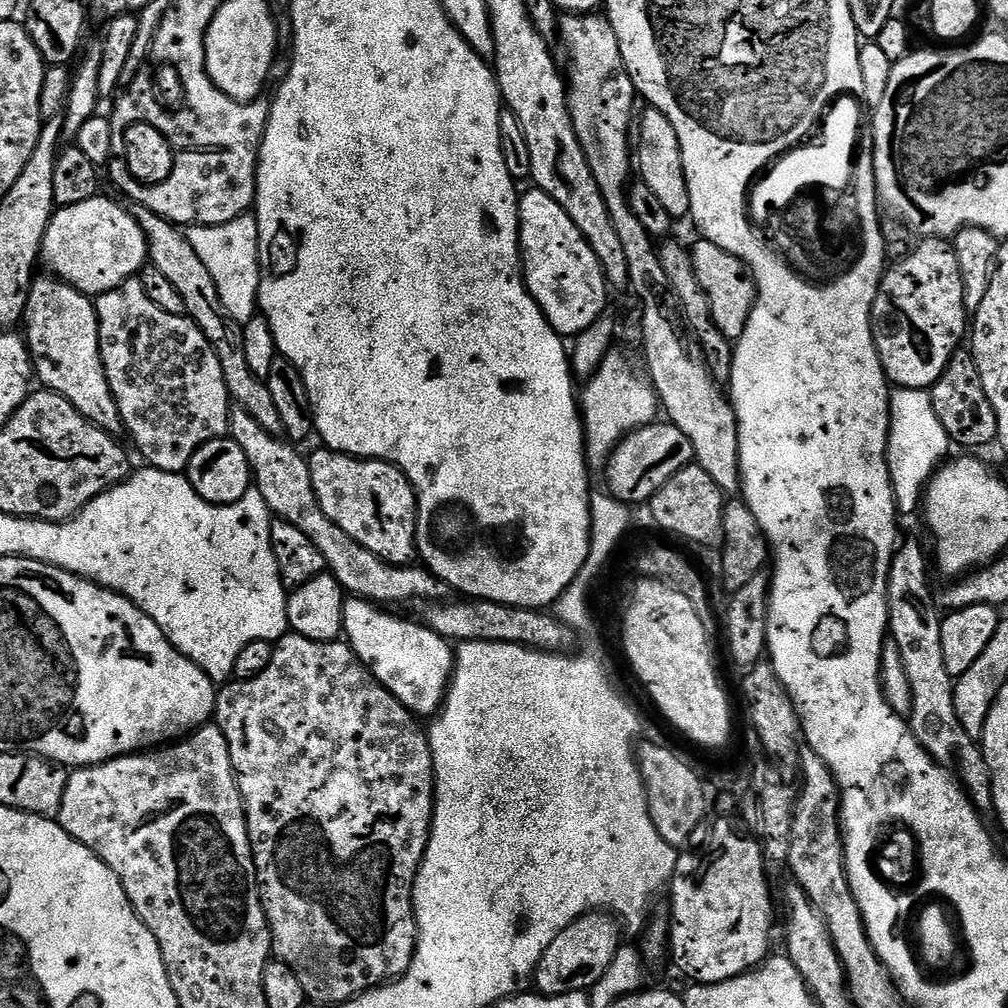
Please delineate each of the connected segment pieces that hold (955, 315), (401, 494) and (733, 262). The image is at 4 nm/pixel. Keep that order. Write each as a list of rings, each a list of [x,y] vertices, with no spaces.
[[[924,238],[919,241],[920,245],[909,254],[905,260],[900,260],[891,265],[884,273],[884,281],[880,284],[880,292],[876,295],[876,301],[872,307],[872,337],[876,343],[876,349],[880,355],[880,361],[884,367],[884,373],[888,375],[889,381],[896,388],[922,388],[931,389],[933,384],[938,382],[938,378],[946,370],[950,358],[965,343],[966,333],[970,328],[970,313],[968,307],[964,305],[964,287],[962,286],[962,270],[958,270],[958,258],[953,245],[944,238]]]
[[[320,446],[307,461],[314,494],[334,526],[346,530],[354,542],[388,564],[411,564],[417,559],[416,492],[399,468],[384,460],[346,456],[327,446]]]
[[[703,238],[691,245],[694,274],[698,274],[698,286],[706,294],[712,311],[712,321],[727,340],[736,341],[742,338],[742,330],[746,330],[746,322],[750,318],[750,310],[756,301],[756,284],[752,281],[749,265],[739,260],[734,254],[726,254],[722,246],[714,246],[714,242]]]

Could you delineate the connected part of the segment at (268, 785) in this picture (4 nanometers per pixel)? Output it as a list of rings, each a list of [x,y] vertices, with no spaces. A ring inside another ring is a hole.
[[[285,634],[282,639],[275,641],[274,658],[270,658],[270,666],[258,674],[258,678],[249,680],[236,680],[228,682],[217,691],[216,711],[214,713],[214,723],[216,727],[226,734],[226,742],[230,746],[230,762],[234,766],[236,775],[236,785],[240,791],[240,797],[244,803],[244,817],[248,823],[248,837],[252,847],[252,861],[256,867],[256,882],[260,889],[260,905],[264,908],[264,913],[268,919],[268,929],[272,935],[272,956],[281,960],[290,970],[294,970],[298,982],[302,982],[302,990],[309,1001],[316,1004],[336,1004],[342,1006],[347,1000],[353,1000],[356,996],[361,996],[363,992],[368,992],[371,988],[379,988],[380,985],[389,983],[404,975],[410,966],[410,962],[416,953],[416,911],[412,905],[412,887],[416,884],[416,871],[420,868],[420,863],[424,861],[424,852],[428,848],[428,836],[432,833],[432,813],[434,811],[434,789],[436,787],[436,775],[434,774],[434,758],[428,745],[427,731],[422,727],[421,721],[409,712],[390,690],[386,690],[375,680],[365,665],[354,654],[354,650],[346,642],[314,642],[310,638],[302,638],[295,634]]]

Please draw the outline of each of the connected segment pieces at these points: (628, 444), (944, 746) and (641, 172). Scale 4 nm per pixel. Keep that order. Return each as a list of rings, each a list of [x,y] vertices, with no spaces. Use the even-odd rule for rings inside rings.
[[[653,422],[645,428],[628,433],[617,444],[606,465],[608,484],[612,487],[609,488],[611,495],[624,504],[635,506],[643,500],[644,503],[651,501],[652,495],[662,490],[662,486],[666,486],[666,482],[670,482],[670,478],[674,478],[678,470],[682,470],[696,459],[696,451],[690,438],[686,438],[686,434],[678,430],[678,426],[670,422],[660,423]]]
[[[908,540],[892,555],[888,574],[888,631],[898,644],[913,695],[910,727],[914,738],[918,738],[932,759],[959,781],[977,812],[987,814],[993,811],[992,776],[984,761],[983,747],[962,730],[958,710],[954,710],[954,678],[942,659],[942,612],[934,592],[932,596],[928,568],[930,572],[929,557],[928,560],[924,557],[919,542]]]
[[[645,107],[645,112],[638,116],[638,132],[640,128],[640,149],[634,152],[634,164],[638,169],[639,183],[650,186],[664,208],[673,218],[687,217],[691,213],[690,190],[686,186],[686,170],[682,162],[682,150],[678,142],[678,130],[670,126],[670,118],[657,108]]]

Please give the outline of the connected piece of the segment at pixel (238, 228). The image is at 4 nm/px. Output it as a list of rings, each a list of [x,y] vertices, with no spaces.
[[[245,214],[225,224],[193,224],[186,235],[206,265],[210,278],[214,278],[226,314],[241,326],[250,322],[250,318],[257,315],[260,299],[260,243],[255,215]]]

